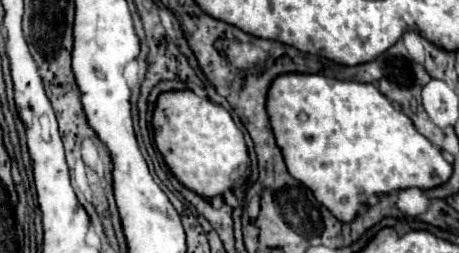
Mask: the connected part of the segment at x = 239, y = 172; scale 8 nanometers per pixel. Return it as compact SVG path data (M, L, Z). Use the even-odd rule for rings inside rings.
M192 90L162 92L152 112L154 142L170 172L192 192L212 198L230 190L250 174L246 142L232 116L208 98L198 98Z

